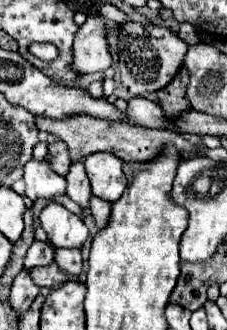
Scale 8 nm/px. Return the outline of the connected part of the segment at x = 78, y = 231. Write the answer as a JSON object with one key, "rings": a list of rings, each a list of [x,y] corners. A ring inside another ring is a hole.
{"rings":[[[50,202],[40,212],[40,224],[46,230],[48,242],[56,248],[80,248],[88,238],[86,224],[56,202]]]}

